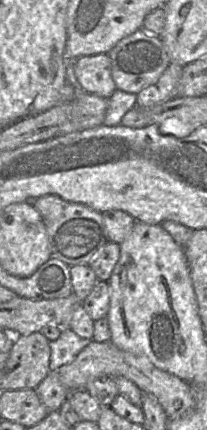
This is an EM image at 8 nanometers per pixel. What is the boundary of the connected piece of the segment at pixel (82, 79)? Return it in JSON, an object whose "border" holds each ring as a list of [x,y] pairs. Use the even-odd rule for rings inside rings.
{"border":[[[107,53],[82,56],[74,60],[74,74],[81,91],[109,98],[117,89],[111,75]]]}

